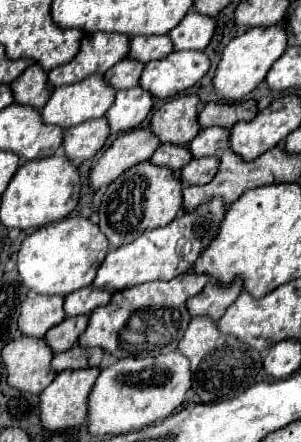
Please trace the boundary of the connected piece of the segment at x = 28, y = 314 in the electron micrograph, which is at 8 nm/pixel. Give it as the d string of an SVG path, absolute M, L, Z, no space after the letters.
M30 295L22 307L20 307L20 317L18 317L18 329L26 337L44 337L48 329L64 321L64 311L62 311L64 299L46 299L46 295Z

